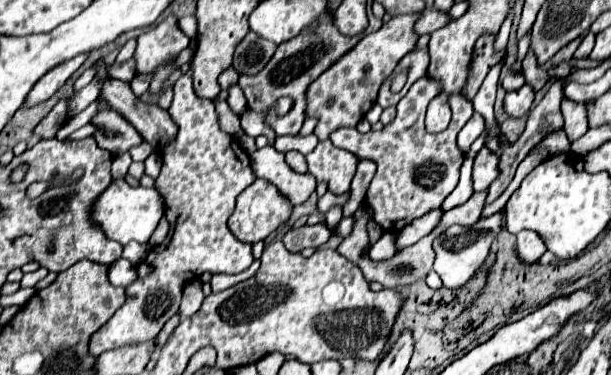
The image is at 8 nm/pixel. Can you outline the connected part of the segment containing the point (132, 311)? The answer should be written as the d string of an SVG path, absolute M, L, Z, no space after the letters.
M191 68L187 74L183 74L177 82L175 82L175 98L173 104L169 108L169 114L173 118L173 122L177 124L177 136L167 142L159 154L161 154L161 174L155 178L155 188L157 192L163 196L165 202L165 216L169 222L169 234L167 240L157 244L147 258L137 264L137 280L131 282L125 290L127 292L135 292L131 296L127 296L125 306L121 306L111 320L101 326L93 336L91 336L91 344L89 344L89 352L99 356L107 350L125 346L125 344L135 344L135 342L145 342L145 340L153 340L163 324L177 314L179 304L181 304L181 294L183 294L183 286L191 280L195 280L199 274L203 272L211 272L211 274L239 274L243 270L247 270L253 264L253 256L251 256L251 246L239 242L231 230L227 228L227 220L235 208L235 198L247 188L251 186L251 182L255 182L255 174L251 170L251 162L249 162L249 154L239 146L237 138L223 132L219 128L219 116L215 112L215 104L211 100L199 98L193 90L193 78L191 78Z

